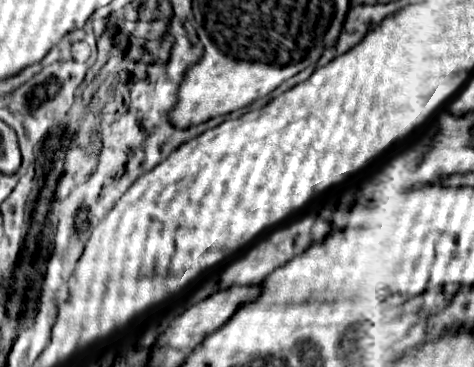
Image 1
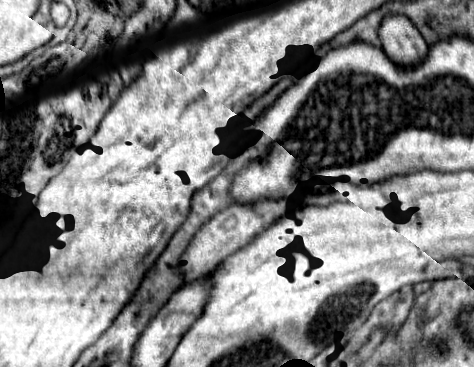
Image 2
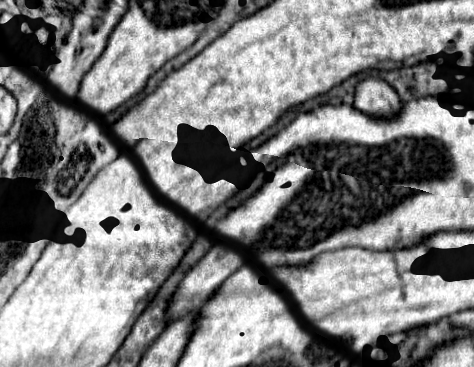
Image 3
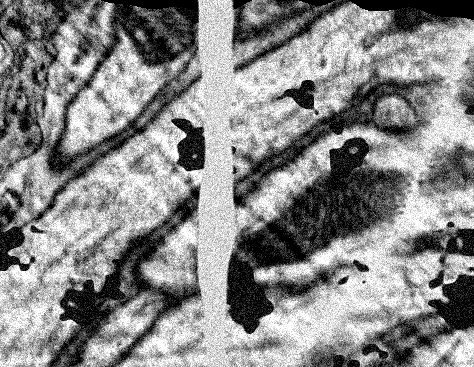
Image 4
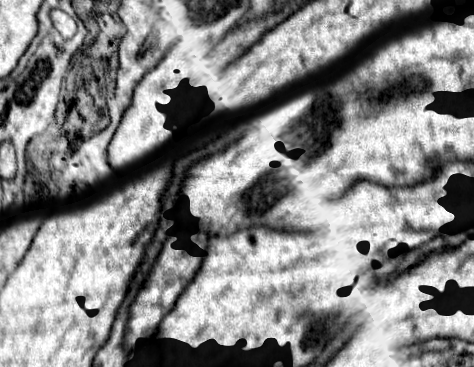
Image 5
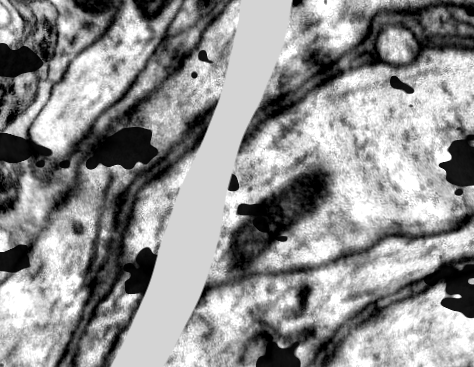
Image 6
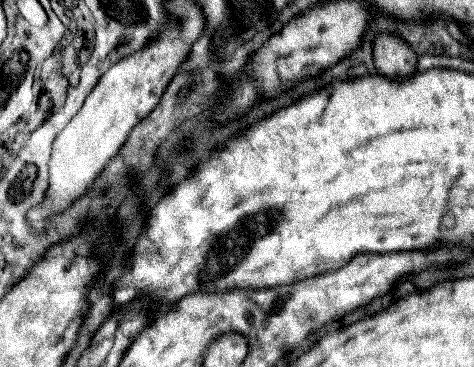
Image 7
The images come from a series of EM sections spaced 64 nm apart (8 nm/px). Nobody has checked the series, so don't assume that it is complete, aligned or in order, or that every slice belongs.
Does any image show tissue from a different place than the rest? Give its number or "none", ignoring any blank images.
none

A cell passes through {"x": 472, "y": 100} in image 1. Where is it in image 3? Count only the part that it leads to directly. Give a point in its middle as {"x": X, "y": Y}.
{"x": 375, "y": 98}

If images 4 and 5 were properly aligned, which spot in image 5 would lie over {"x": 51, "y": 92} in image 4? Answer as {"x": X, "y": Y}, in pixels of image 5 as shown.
{"x": 121, "y": 71}

